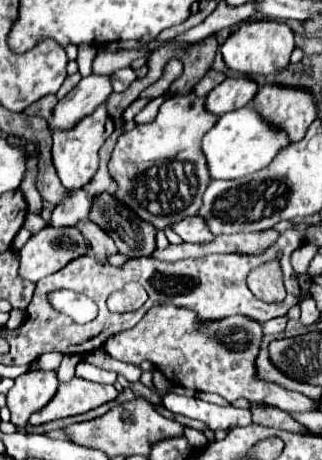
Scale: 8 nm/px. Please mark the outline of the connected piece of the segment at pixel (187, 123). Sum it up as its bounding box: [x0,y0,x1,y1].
[108,93,218,231]

